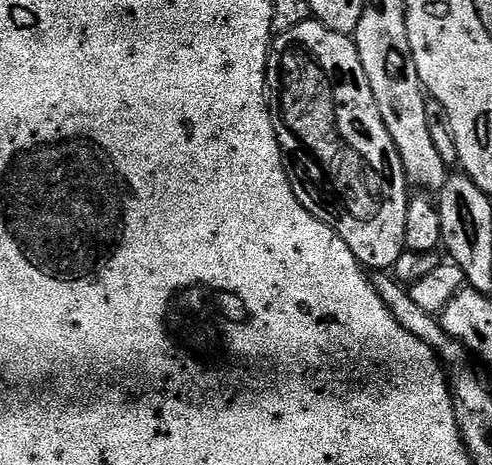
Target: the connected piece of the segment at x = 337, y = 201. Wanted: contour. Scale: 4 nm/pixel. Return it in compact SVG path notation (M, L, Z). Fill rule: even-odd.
M314 19L301 22L297 27L278 34L274 38L269 60L267 62L267 84L270 96L273 98L275 119L275 134L279 136L279 145L283 149L283 156L289 162L289 176L291 186L297 199L318 221L323 221L335 234L346 243L360 265L367 271L387 271L403 254L406 243L406 215L409 200L409 182L407 173L403 170L403 160L389 135L383 122L381 111L377 107L377 99L373 95L373 87L365 75L365 67L361 67L361 55L357 51L354 40L346 33L335 33Z

